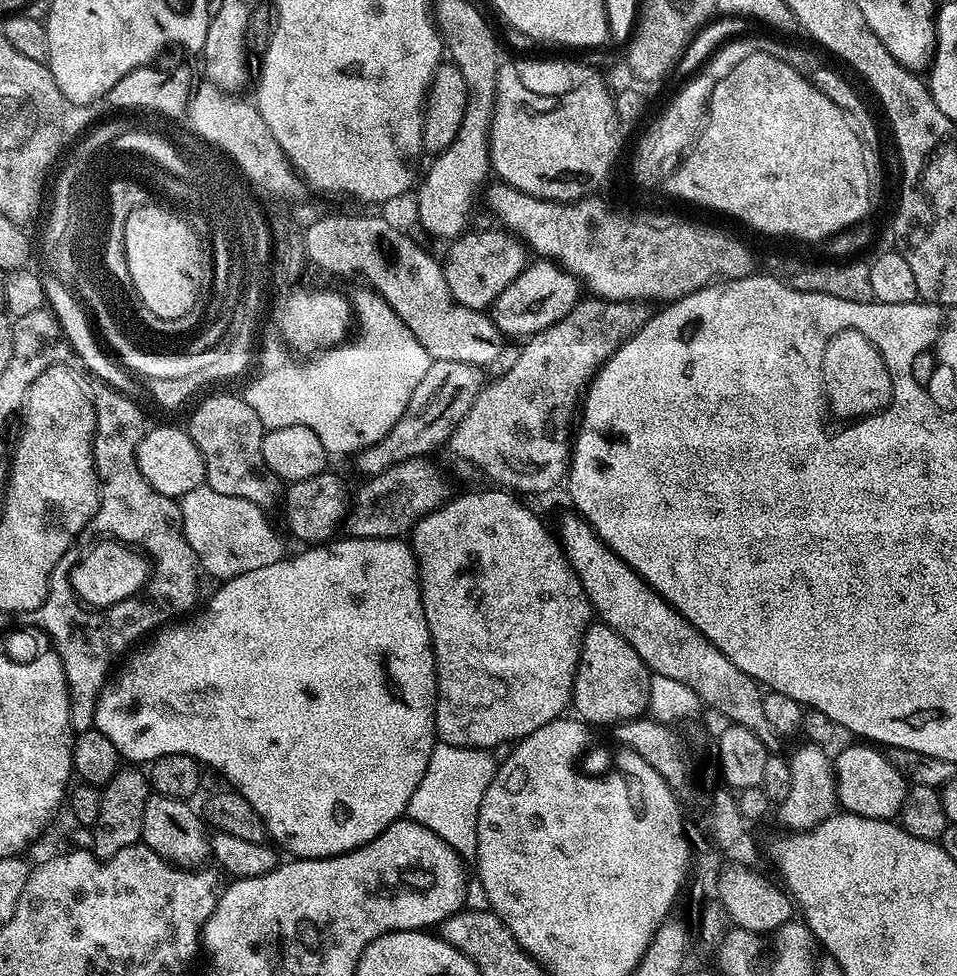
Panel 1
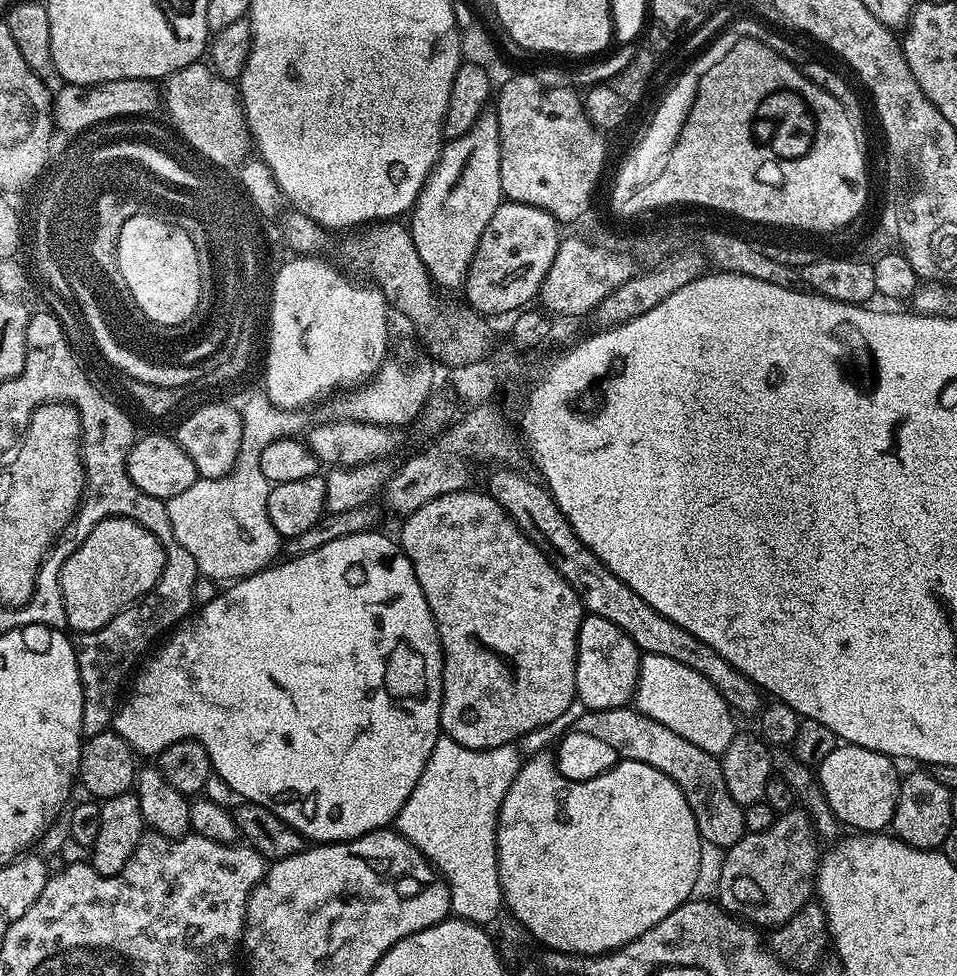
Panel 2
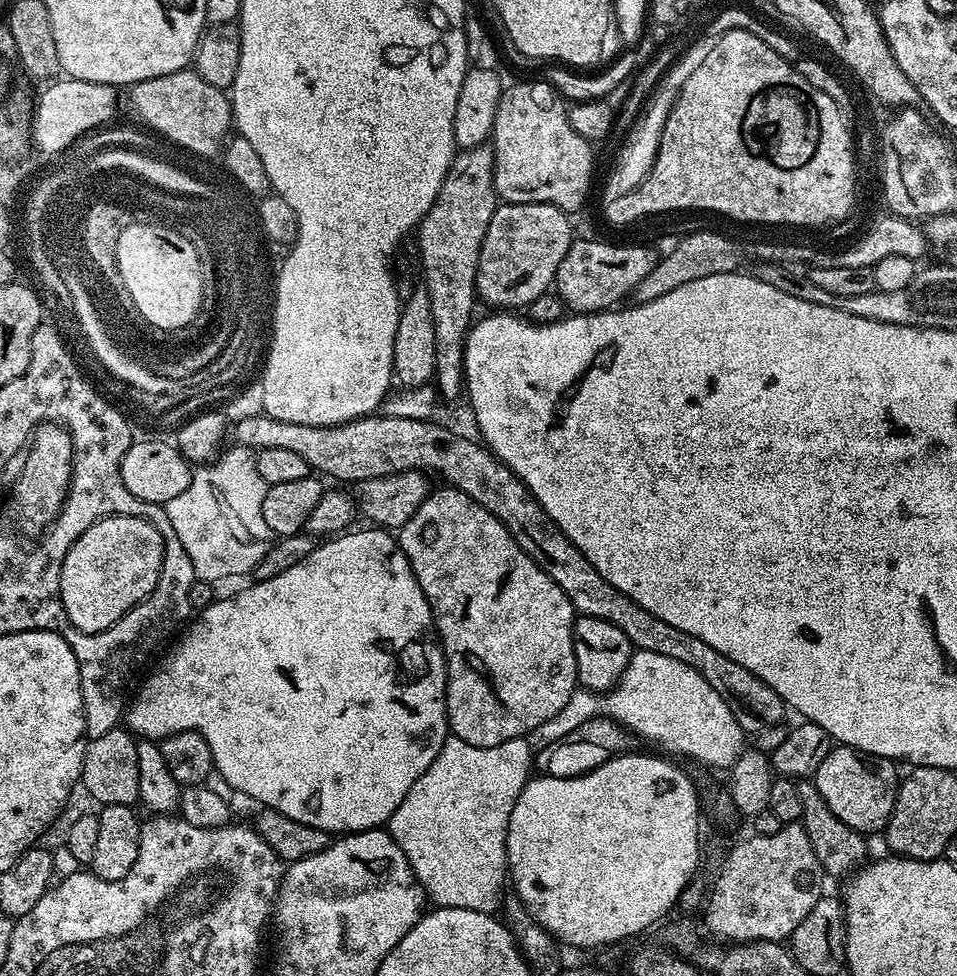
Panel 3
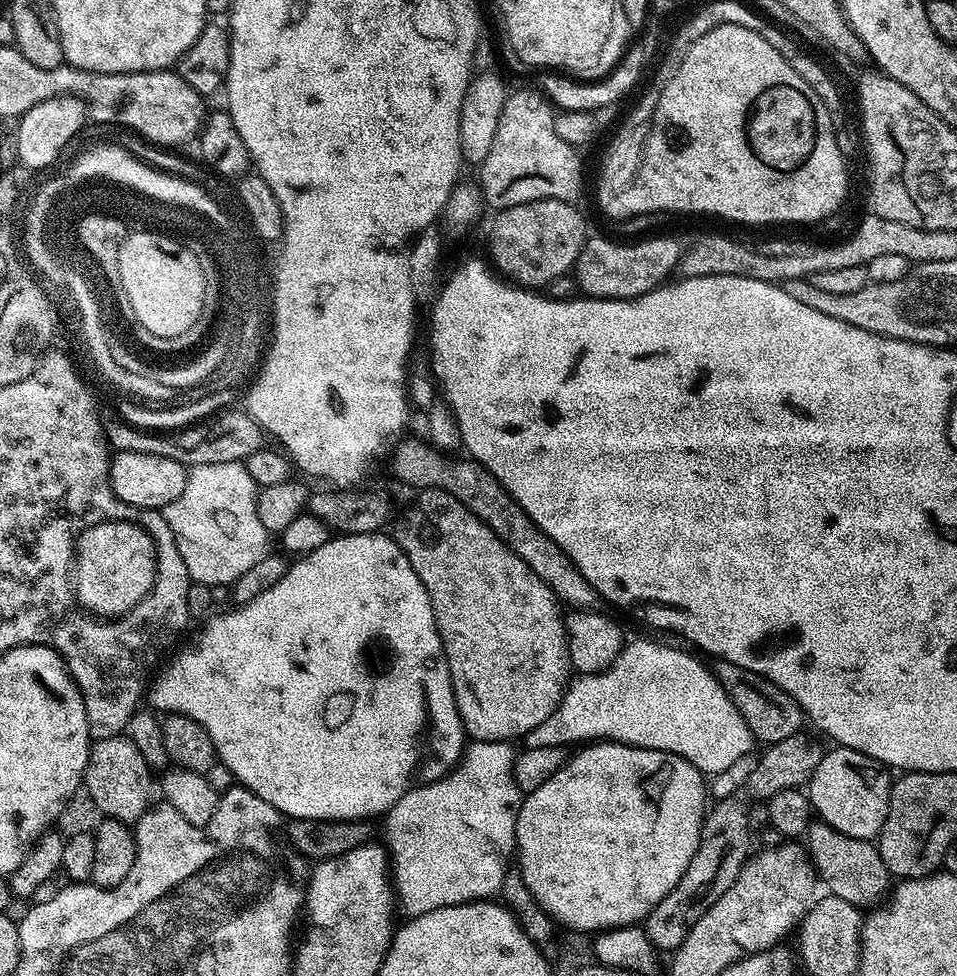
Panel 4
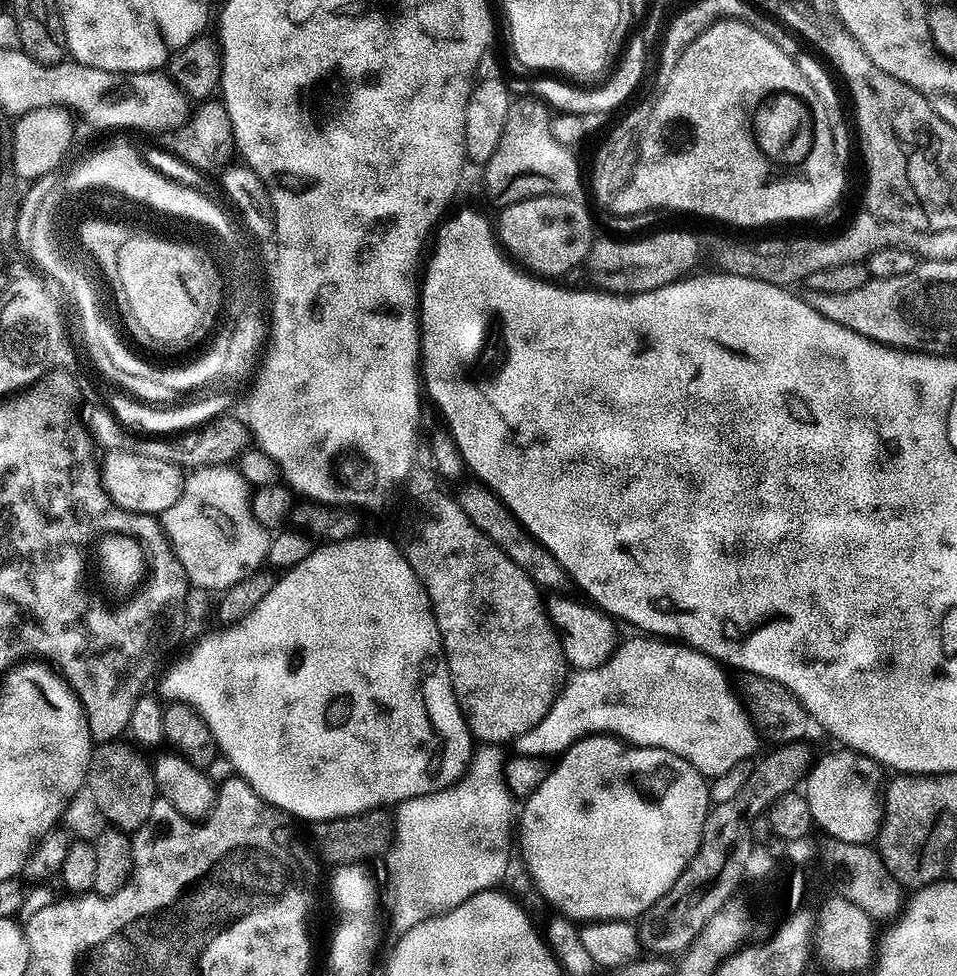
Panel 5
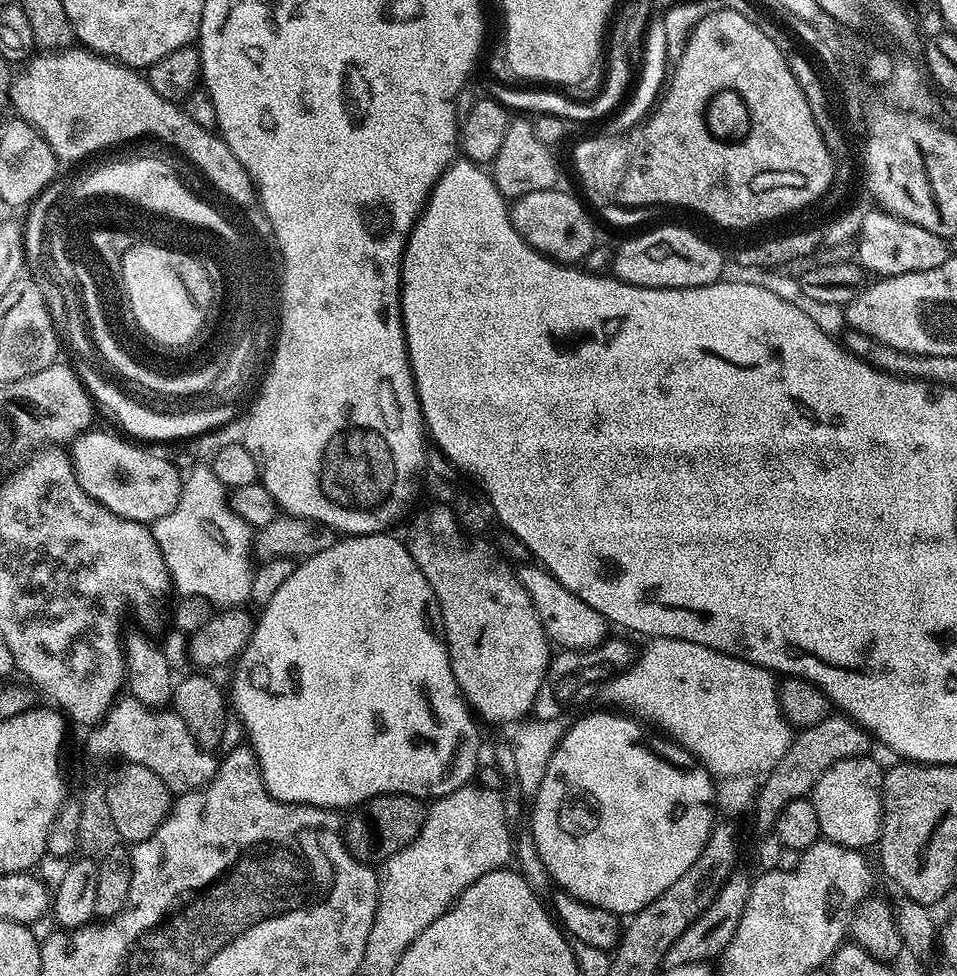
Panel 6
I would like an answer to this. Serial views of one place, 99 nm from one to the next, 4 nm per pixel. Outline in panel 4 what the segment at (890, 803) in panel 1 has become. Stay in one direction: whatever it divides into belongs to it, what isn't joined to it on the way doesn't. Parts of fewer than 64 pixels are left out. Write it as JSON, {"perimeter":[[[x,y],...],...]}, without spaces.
{"perimeter":[[[832,746],[825,751],[818,770],[808,779],[806,791],[813,813],[834,830],[850,838],[875,841],[886,822],[890,806],[890,794],[894,783],[887,767],[871,760],[853,748]]]}

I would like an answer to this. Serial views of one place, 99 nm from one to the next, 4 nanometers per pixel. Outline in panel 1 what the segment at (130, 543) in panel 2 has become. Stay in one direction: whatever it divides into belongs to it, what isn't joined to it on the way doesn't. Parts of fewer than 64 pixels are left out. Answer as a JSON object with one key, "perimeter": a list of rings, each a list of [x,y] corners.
{"perimeter":[[[104,538],[85,557],[82,556],[69,573],[72,590],[81,603],[94,610],[117,607],[130,596],[137,595],[152,576],[149,557],[139,549],[118,541]]]}

